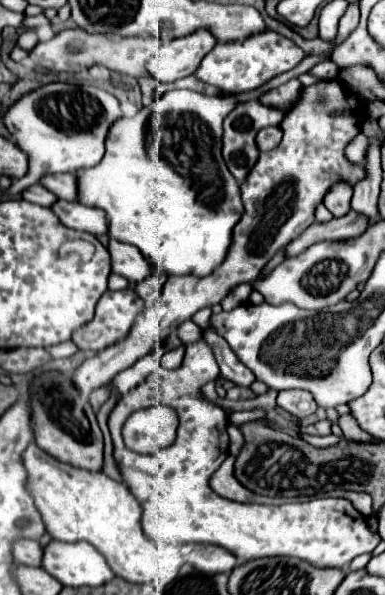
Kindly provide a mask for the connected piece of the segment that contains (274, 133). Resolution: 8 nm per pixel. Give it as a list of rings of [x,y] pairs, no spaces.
[[[278,126],[276,128],[262,128],[256,136],[256,144],[262,152],[276,148],[280,144],[280,140],[282,140],[282,130]]]

